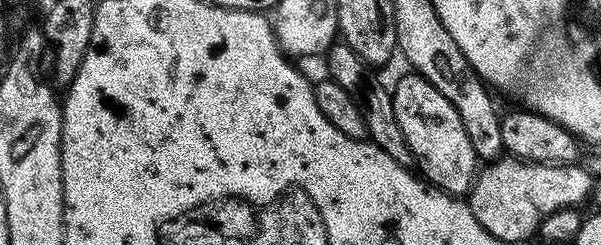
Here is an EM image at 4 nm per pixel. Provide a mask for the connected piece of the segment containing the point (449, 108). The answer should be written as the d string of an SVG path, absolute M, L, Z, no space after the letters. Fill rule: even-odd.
M409 74L402 76L395 84L392 84L392 106L396 110L396 122L400 122L400 131L404 133L404 142L412 150L415 161L420 165L421 175L435 188L442 192L449 192L452 196L465 197L474 186L474 178L480 171L480 161L476 150L472 150L472 142L468 142L468 134L464 130L464 122L460 122L460 114L456 114L456 106L432 86L422 76Z

